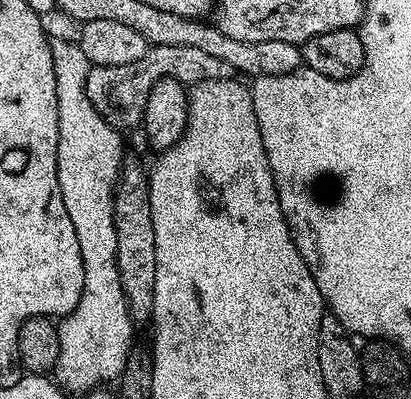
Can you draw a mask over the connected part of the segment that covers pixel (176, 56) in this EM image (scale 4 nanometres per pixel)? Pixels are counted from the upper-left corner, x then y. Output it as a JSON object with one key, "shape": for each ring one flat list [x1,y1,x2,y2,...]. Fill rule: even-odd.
{"shape":[[153,45,134,63,122,63,118,67,93,65,86,79,86,95,90,103,102,115,102,119,115,129,127,131,144,120,144,108,150,87,162,77,173,77,191,87,197,81,231,81,237,76,236,69,223,59,209,55,199,47,168,47]]}

